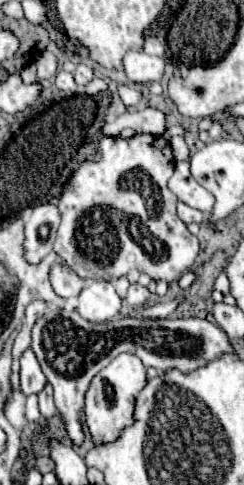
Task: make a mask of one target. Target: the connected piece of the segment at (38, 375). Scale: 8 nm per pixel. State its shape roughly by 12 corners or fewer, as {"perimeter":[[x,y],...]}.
{"perimeter":[[28,348],[20,356],[20,390],[38,394],[46,376],[34,352]]}

